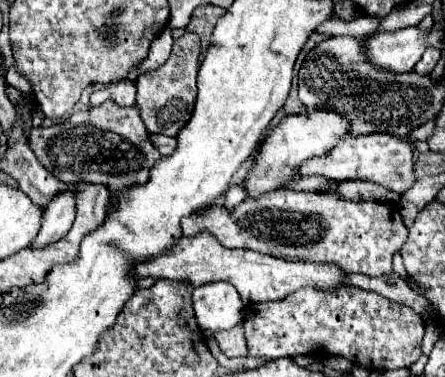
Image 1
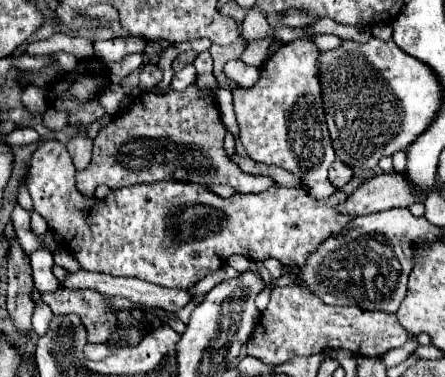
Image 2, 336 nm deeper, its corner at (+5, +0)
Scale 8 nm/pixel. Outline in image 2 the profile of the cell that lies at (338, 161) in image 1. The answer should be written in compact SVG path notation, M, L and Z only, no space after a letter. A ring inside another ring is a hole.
M336 160L336 162L332 164L332 168L330 168L328 180L332 182L332 186L334 186L336 190L344 188L344 186L348 184L348 180L350 180L350 168L348 168L346 164L342 164L340 160Z

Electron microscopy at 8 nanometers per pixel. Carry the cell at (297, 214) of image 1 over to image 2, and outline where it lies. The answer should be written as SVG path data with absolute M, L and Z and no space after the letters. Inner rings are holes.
M48 140L34 152L26 178L34 210L48 222L50 230L56 232L58 242L64 248L68 246L82 270L96 270L110 276L134 276L168 288L194 286L206 276L206 270L218 270L222 266L222 258L232 254L246 254L250 260L266 260L272 256L284 264L300 266L326 238L330 238L330 234L340 232L352 220L352 216L344 216L336 210L336 206L346 200L342 190L334 192L326 200L314 200L300 188L284 188L274 184L270 190L258 194L236 192L230 198L220 198L202 184L162 180L154 184L118 188L112 190L108 198L98 200L78 192L75 173L72 156L68 154L66 146L62 142Z

